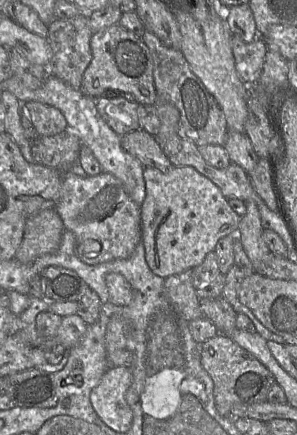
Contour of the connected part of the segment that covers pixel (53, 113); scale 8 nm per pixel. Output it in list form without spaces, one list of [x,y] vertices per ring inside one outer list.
[[[34,100],[22,105],[27,110],[39,136],[51,136],[69,129],[59,109]]]

